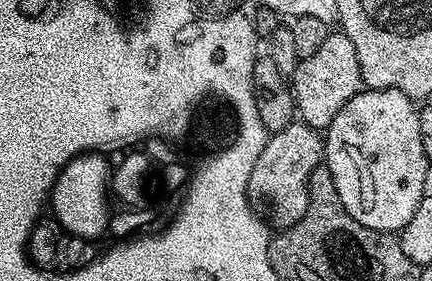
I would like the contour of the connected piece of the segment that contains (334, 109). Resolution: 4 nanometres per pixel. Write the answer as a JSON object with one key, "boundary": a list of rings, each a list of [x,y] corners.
{"boundary":[[[332,31],[324,39],[324,47],[316,55],[303,57],[292,74],[294,104],[301,120],[312,128],[324,131],[340,115],[344,103],[348,103],[363,88],[360,59],[356,59],[356,47],[341,31]]]}

